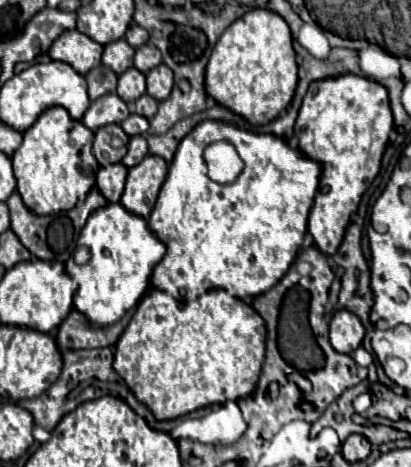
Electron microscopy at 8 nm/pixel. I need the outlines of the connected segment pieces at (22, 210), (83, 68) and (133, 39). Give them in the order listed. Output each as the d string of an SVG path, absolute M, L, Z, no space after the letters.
M15 191L9 199L9 215L11 215L11 229L19 237L19 241L39 259L53 259L51 249L47 247L47 225L49 217L33 213L29 207L25 207L21 195Z
M73 29L73 31L61 33L53 41L49 55L51 55L51 59L63 61L63 63L71 65L77 73L85 75L87 71L91 71L93 67L97 67L101 63L103 45L99 45L91 37Z
M131 23L129 25L129 29L127 29L127 33L125 33L125 39L127 39L127 43L131 45L131 47L141 47L143 43L147 43L147 39L149 39L149 35L147 35L147 31L143 29L143 27L139 27L139 25L135 25L135 23Z

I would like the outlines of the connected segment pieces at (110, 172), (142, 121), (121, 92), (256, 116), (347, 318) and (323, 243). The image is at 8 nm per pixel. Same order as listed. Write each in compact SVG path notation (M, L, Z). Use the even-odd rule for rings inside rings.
M113 163L99 169L97 189L105 195L109 203L117 203L121 199L125 189L125 177L127 177L127 167L123 163Z
M133 113L133 115L129 115L129 117L121 123L121 127L123 127L123 131L125 131L129 137L133 137L133 135L143 135L143 133L147 133L147 129L149 129L149 121L147 121L145 117Z
M131 67L127 69L127 73L121 73L119 75L119 85L117 85L117 95L123 99L123 101L135 101L139 99L141 95L145 93L145 75Z
M251 9L235 19L209 57L205 87L219 105L243 115L253 125L275 119L291 103L297 87L297 55L287 21L271 9Z
M341 309L329 323L329 337L339 353L353 353L365 337L365 327L355 313Z
M347 73L319 79L309 85L295 123L295 135L299 139L301 153L323 165L321 187L325 191L319 191L315 197L309 215L309 233L325 255L333 255L337 251L351 215L357 211L363 193L377 177L391 127L393 113L387 89L381 83Z

